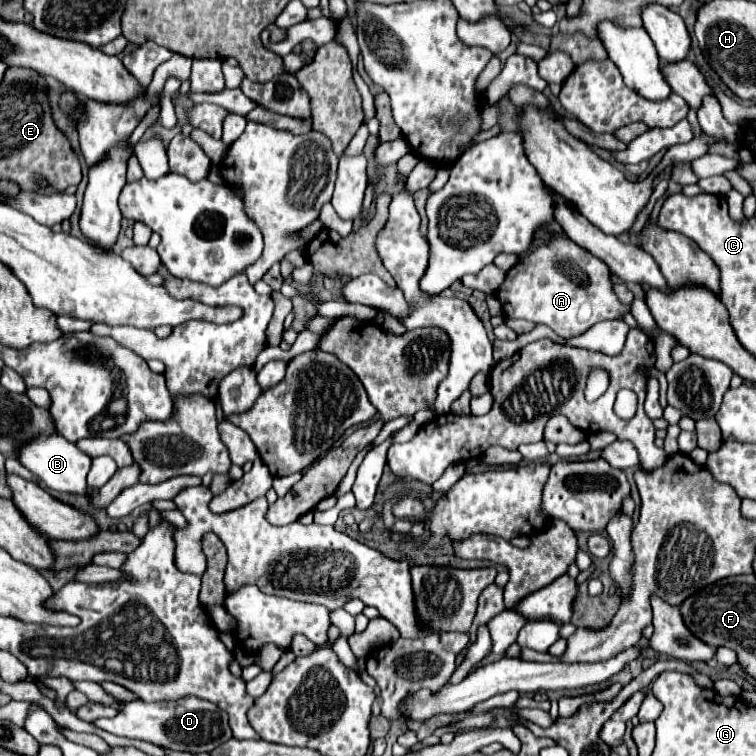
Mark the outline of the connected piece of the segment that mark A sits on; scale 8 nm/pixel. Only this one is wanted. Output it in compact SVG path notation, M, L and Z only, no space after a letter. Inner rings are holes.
M552 237L544 245L520 257L520 261L506 273L506 281L498 287L496 297L502 303L504 315L548 325L556 335L570 339L584 333L598 321L620 319L628 305L622 305L612 293L610 269L590 251L578 247L570 239ZM566 267L576 267L588 275L588 283L576 283L566 275Z

